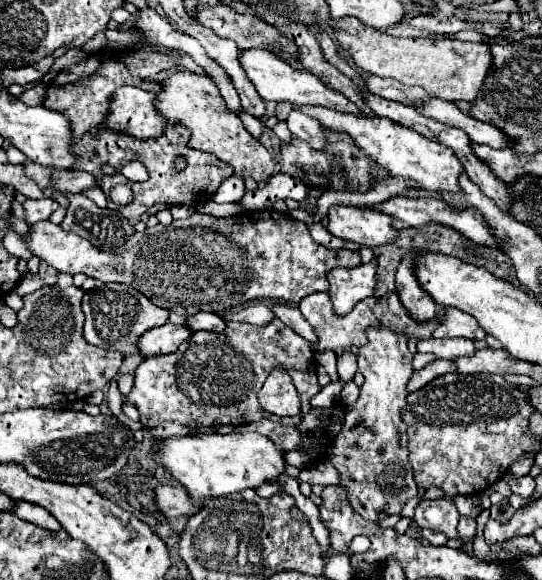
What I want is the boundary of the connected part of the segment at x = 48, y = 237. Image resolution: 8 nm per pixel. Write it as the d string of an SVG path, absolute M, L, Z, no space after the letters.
M246 210L232 218L216 218L210 214L196 212L186 220L174 220L170 226L158 224L154 228L146 228L144 232L136 232L126 242L126 248L120 250L118 254L98 250L86 238L66 232L62 226L56 226L50 220L40 220L36 224L30 224L28 234L22 236L22 240L34 256L48 262L58 272L70 272L70 274L84 272L86 276L92 276L102 282L128 284L136 288L138 292L142 292L144 296L148 296L156 306L184 314L184 316L192 316L202 310L220 312L226 308L240 306L244 304L244 300L252 300L252 298L274 298L274 300L286 300L286 302L298 304L308 294L328 290L326 274L332 268L338 268L338 266L352 268L360 264L358 252L352 252L348 248L330 250L314 242L304 222L298 222L278 210L262 210L262 212Z

